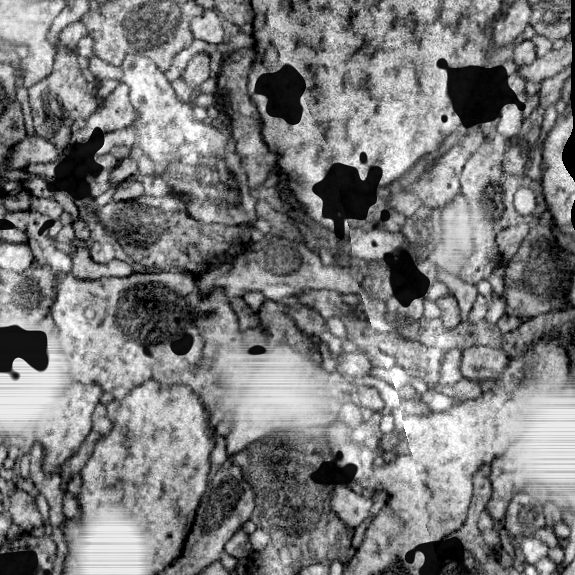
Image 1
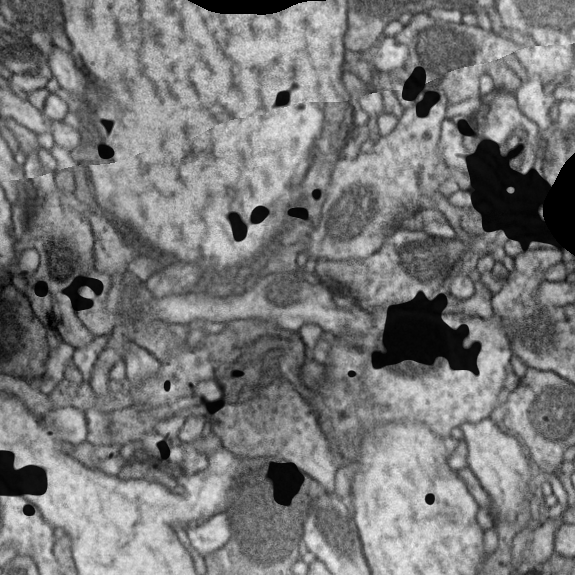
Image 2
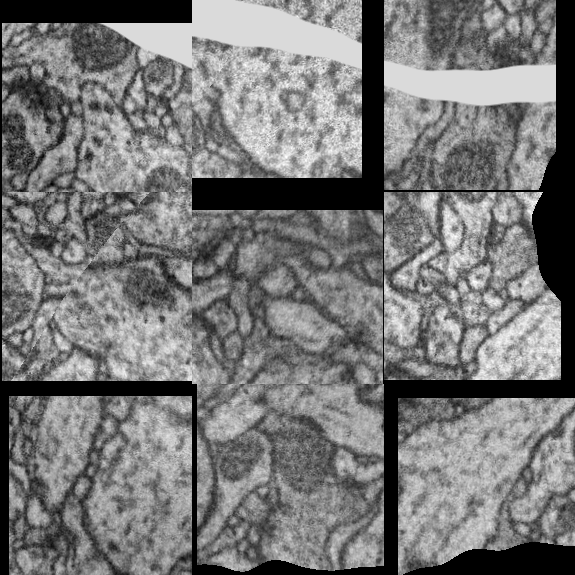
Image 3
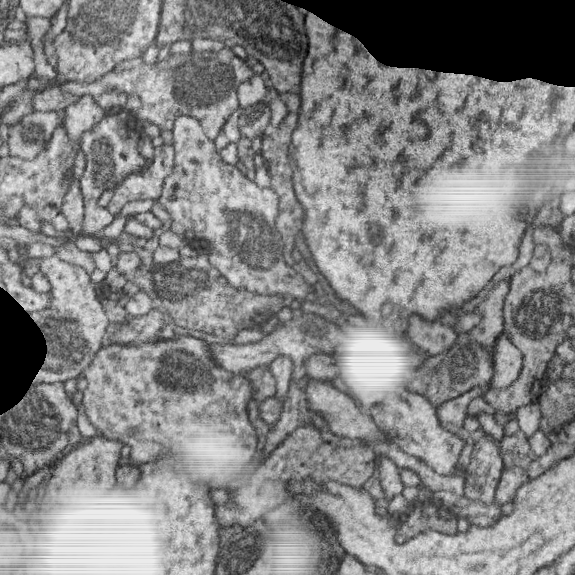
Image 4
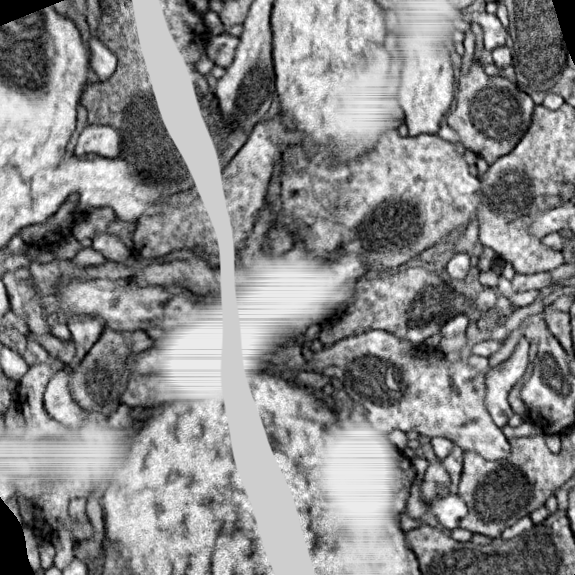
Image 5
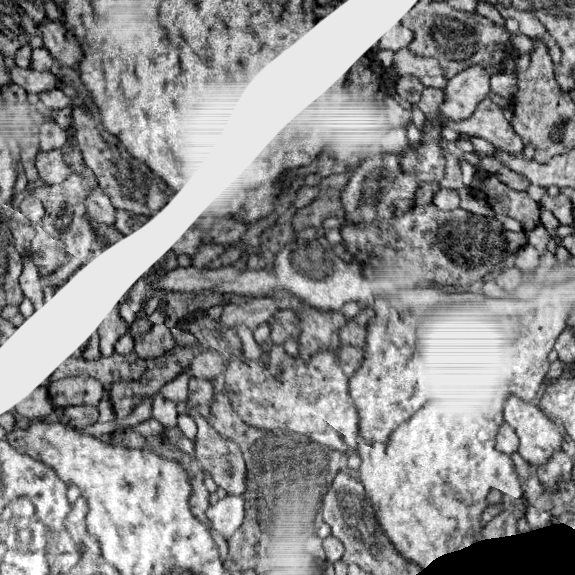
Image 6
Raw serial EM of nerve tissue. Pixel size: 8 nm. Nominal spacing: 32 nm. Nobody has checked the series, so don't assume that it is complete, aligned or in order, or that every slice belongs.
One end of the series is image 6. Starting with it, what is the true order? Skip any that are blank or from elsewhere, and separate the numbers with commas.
6, 1, 2, 5, 4, 3

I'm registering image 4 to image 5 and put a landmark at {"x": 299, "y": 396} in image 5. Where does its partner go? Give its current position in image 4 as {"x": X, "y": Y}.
{"x": 327, "y": 263}

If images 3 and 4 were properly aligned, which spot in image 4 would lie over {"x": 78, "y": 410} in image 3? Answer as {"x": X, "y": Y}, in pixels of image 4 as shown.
{"x": 87, "y": 477}

